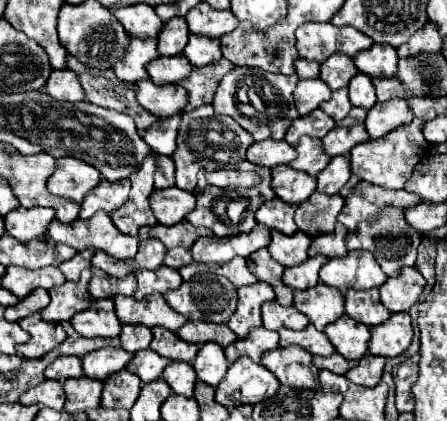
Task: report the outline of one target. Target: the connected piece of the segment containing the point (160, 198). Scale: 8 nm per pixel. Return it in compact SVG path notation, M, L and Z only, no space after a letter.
M176 186L154 190L150 194L150 208L160 224L172 226L174 222L180 222L186 218L190 210L194 210L196 198L192 192L178 190Z

